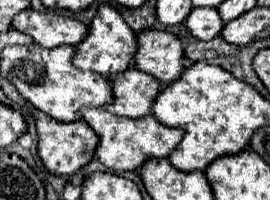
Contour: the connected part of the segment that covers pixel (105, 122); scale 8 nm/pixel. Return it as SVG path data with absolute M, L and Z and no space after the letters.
M88 107L84 109L82 119L98 133L100 145L96 149L96 159L104 163L110 171L114 173L124 173L124 171L136 171L140 169L148 159L154 157L168 157L174 147L184 137L182 129L172 129L160 123L156 117L146 117L146 119L128 119L128 117L118 117L108 113L104 107Z

